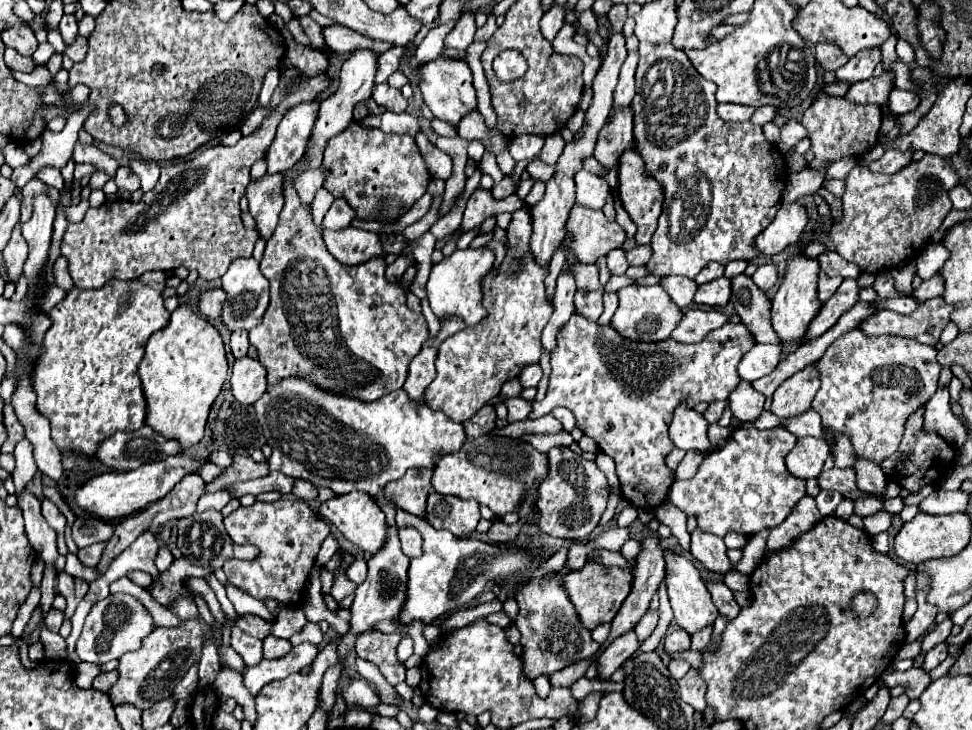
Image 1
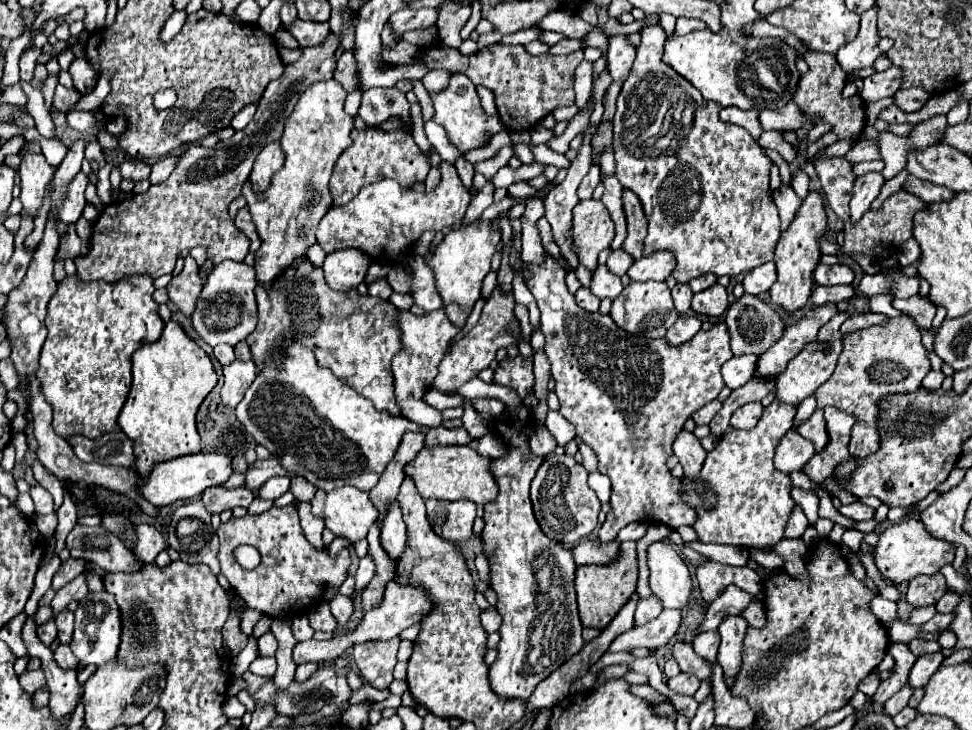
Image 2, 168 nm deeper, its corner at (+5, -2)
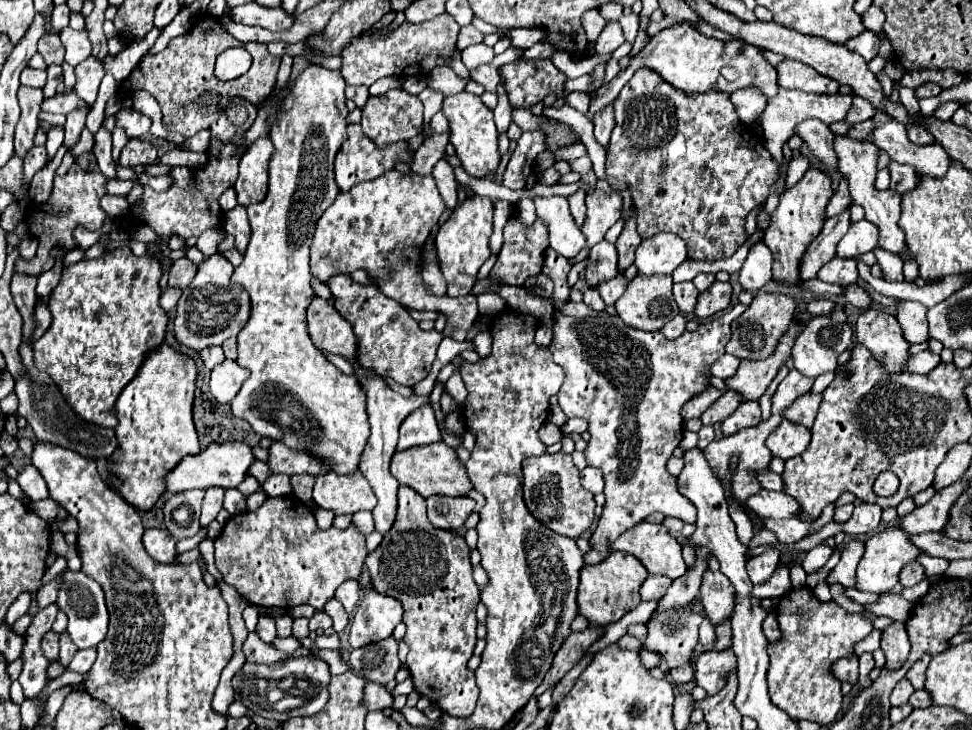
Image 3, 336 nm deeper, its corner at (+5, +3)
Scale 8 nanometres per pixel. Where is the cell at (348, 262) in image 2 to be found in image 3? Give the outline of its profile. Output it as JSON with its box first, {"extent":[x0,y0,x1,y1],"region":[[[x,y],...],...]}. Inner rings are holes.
{"extent":[327,273,443,385],"region":[[[337,273],[327,281],[335,297],[335,307],[339,313],[353,323],[355,335],[359,339],[359,363],[361,367],[373,369],[383,377],[391,377],[399,385],[417,385],[423,381],[431,365],[435,361],[435,353],[439,343],[443,341],[443,333],[431,329],[423,331],[417,321],[405,311],[405,307],[397,305],[395,300],[384,296],[374,285],[363,286],[351,281],[351,275]]]}

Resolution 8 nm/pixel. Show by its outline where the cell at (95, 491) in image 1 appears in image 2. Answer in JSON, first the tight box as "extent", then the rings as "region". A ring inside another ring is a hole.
{"extent":[139,452,233,508],"region":[[[197,452],[197,454],[189,454],[189,456],[179,456],[177,460],[155,464],[151,476],[145,482],[139,480],[139,490],[153,506],[159,508],[159,506],[173,504],[177,500],[195,498],[211,486],[221,486],[229,480],[231,474],[233,474],[233,458],[231,456],[215,454],[215,452],[209,452],[209,454]]]}

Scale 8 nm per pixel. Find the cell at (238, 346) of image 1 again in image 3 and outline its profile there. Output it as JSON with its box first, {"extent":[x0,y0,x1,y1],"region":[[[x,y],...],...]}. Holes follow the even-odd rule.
{"extent":[201,347,225,369],"region":[[[207,347],[207,349],[201,351],[201,359],[205,361],[207,369],[213,369],[215,365],[219,365],[219,363],[225,361],[225,355],[223,355],[221,347]]]}

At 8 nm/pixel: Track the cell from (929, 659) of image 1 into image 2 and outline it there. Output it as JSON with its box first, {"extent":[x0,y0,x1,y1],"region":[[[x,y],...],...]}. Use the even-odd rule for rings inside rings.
{"extent":[909,652,943,688],"region":[[[935,652],[935,654],[923,654],[917,658],[917,662],[913,664],[911,668],[911,674],[909,674],[909,686],[911,688],[923,688],[931,674],[941,666],[943,662],[943,654],[941,652]]]}

